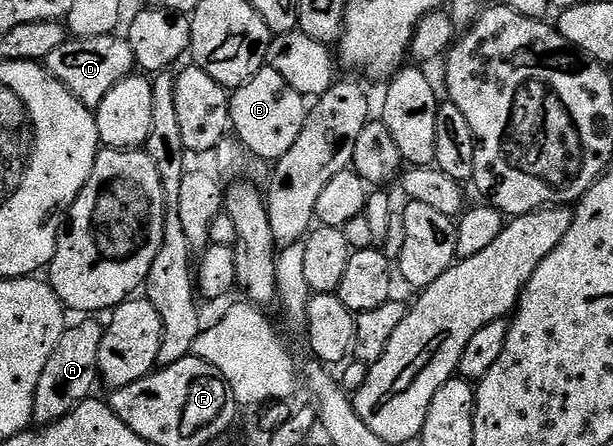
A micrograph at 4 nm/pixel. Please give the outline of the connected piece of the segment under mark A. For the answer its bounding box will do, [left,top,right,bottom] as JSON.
[33,317,104,425]

